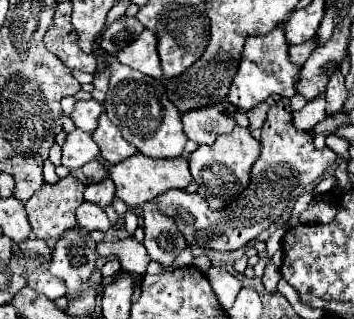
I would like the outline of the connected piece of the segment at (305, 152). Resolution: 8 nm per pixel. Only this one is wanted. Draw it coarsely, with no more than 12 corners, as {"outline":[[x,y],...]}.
{"outline":[[270,107],[250,185],[224,209],[156,199],[188,245],[244,247],[336,163]]}

